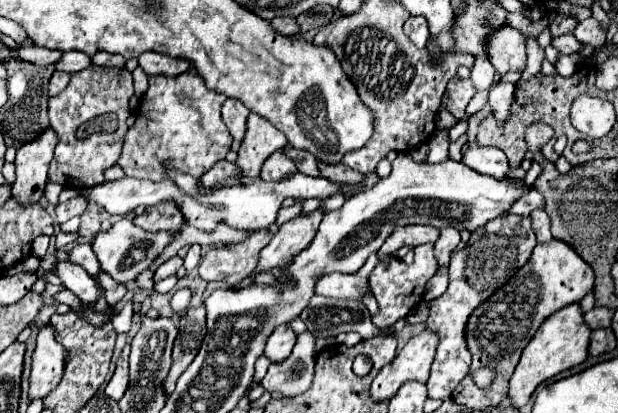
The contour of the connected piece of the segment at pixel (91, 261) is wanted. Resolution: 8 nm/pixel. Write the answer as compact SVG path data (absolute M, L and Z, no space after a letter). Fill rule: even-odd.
M90 243L76 245L76 247L68 253L68 261L70 261L70 263L76 263L76 265L80 265L80 267L84 267L90 275L100 273L100 267L98 267L96 255L94 255L94 251L92 251L92 245L90 245Z

